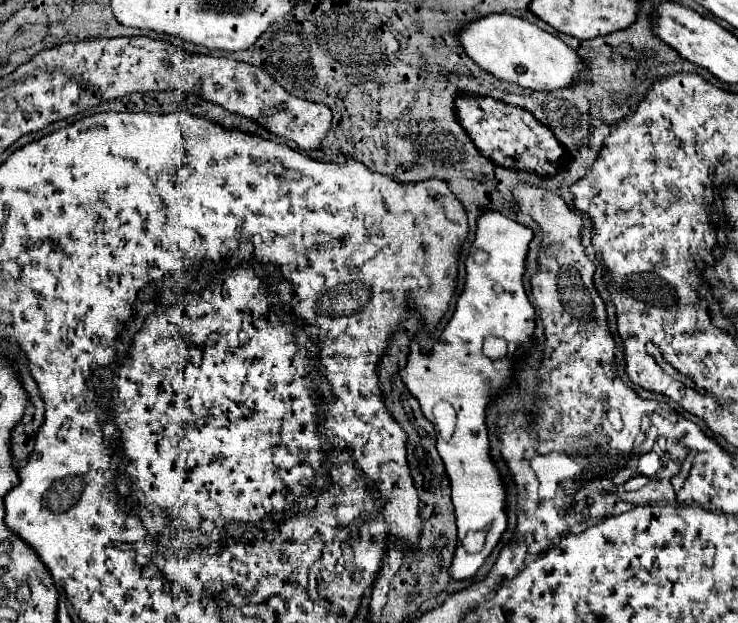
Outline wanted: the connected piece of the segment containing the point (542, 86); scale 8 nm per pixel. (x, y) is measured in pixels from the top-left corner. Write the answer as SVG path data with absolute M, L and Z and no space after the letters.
M489 14L481 20L475 20L461 30L459 40L465 52L483 70L487 70L495 78L515 82L531 90L549 92L557 88L571 88L587 70L587 62L583 60L583 56L579 56L579 52L567 46L561 38L511 14Z

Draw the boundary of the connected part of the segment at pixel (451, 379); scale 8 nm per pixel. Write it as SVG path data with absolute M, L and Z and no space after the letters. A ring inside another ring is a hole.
M485 212L477 222L479 228L475 232L471 252L465 260L465 288L457 300L453 318L449 320L441 334L441 340L435 342L429 354L423 354L413 342L407 366L399 372L409 392L419 400L427 420L433 422L433 406L437 402L449 402L457 412L457 426L453 438L449 442L437 438L437 450L445 462L445 470L451 482L451 500L457 516L459 546L449 568L455 580L471 578L483 566L485 558L491 554L507 528L507 486L495 460L491 458L489 430L485 418L487 406L495 400L495 396L511 388L511 384L515 382L513 370L517 360L513 354L507 354L503 358L485 356L483 340L487 336L501 336L511 346L533 344L535 332L535 308L531 306L523 286L533 230L517 224L501 212ZM477 250L485 250L489 254L489 260L483 264L475 264L473 254ZM469 530L485 532L485 548L481 552L471 554L461 546L461 540Z

